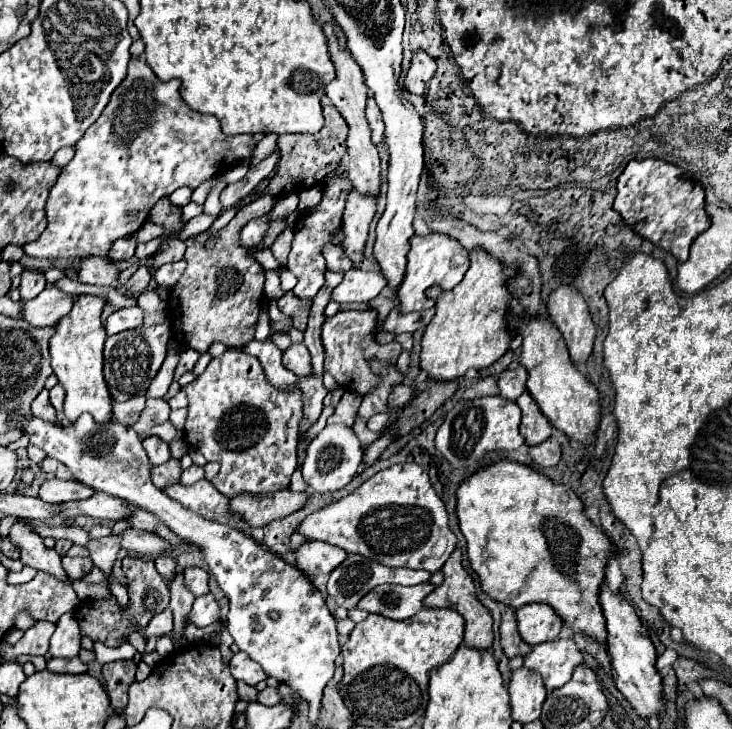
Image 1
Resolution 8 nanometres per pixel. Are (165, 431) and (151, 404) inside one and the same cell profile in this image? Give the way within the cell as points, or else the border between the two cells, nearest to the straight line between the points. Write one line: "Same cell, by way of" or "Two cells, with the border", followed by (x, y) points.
Two cells, with the border (141, 436), (145, 432), (148, 432), (152, 427), (169, 421)

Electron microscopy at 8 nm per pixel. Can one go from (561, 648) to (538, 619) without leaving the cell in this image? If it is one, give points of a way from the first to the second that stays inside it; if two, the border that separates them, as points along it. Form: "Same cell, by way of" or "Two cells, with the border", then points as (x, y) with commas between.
Two cells, with the border (532, 646), (557, 639)

